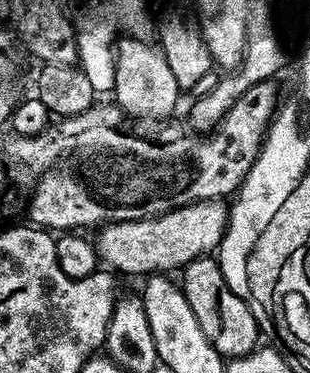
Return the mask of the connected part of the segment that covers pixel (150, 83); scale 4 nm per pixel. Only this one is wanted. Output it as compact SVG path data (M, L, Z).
M148 39L119 42L116 50L116 74L114 75L114 101L129 118L141 117L144 121L160 123L176 109L182 97L182 91L174 79L174 71L170 71L170 63L166 59L163 48L159 44L151 45Z

